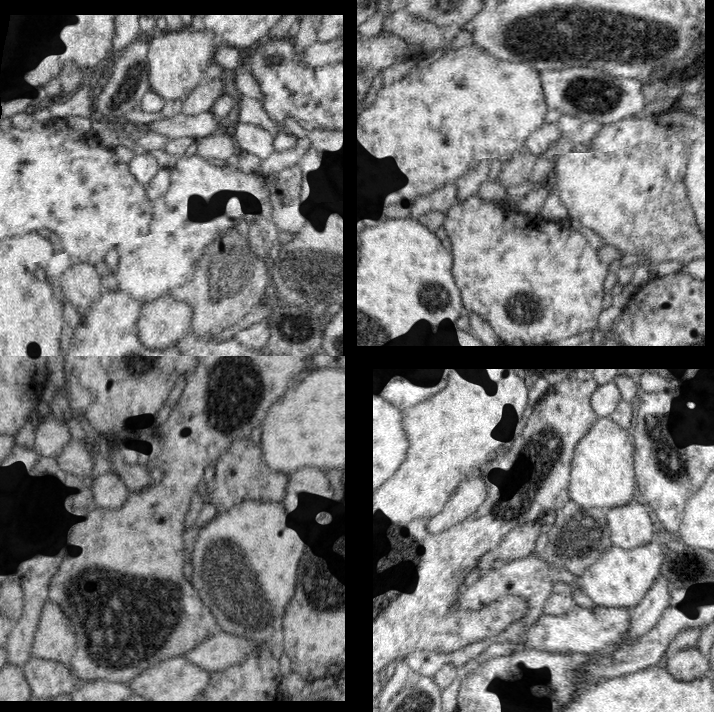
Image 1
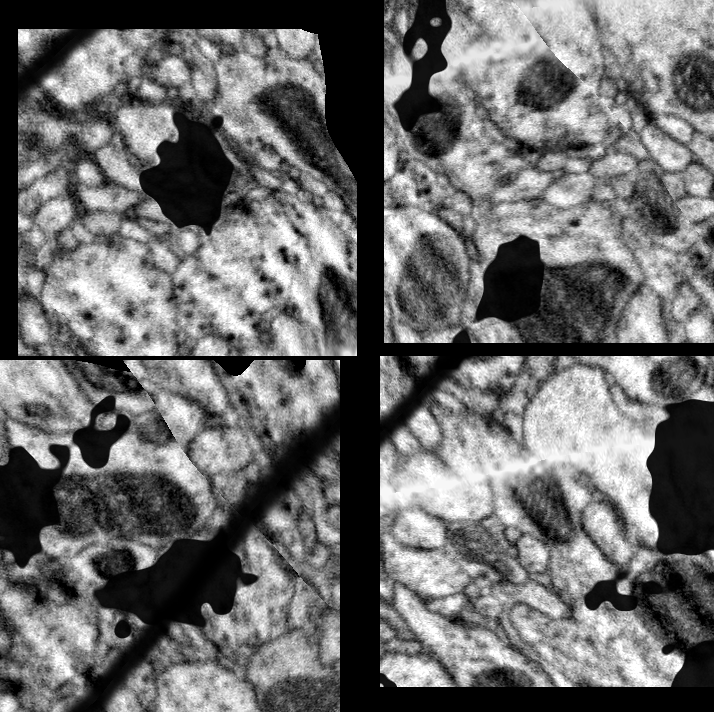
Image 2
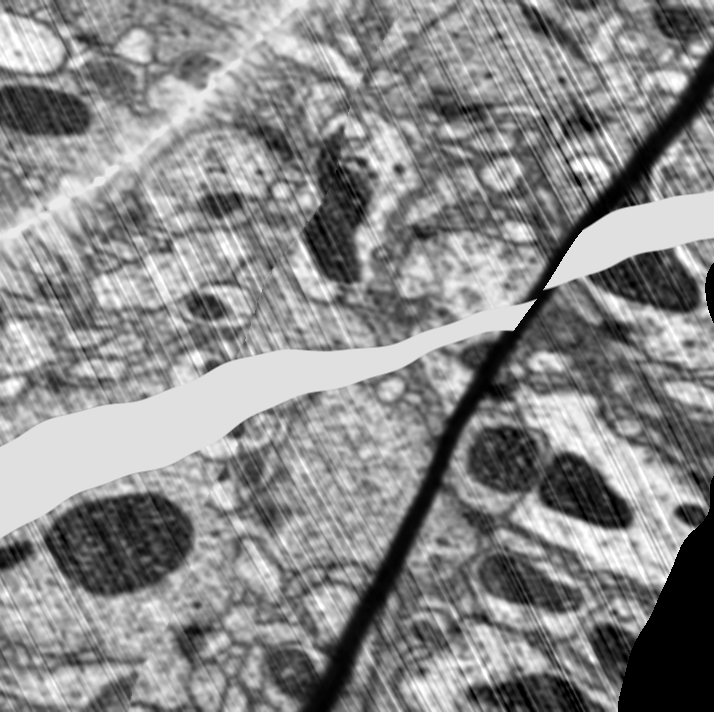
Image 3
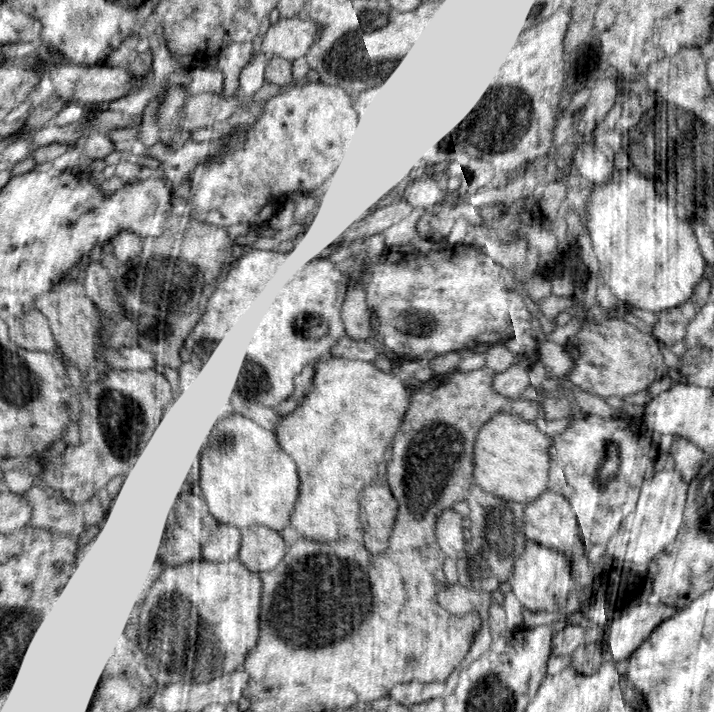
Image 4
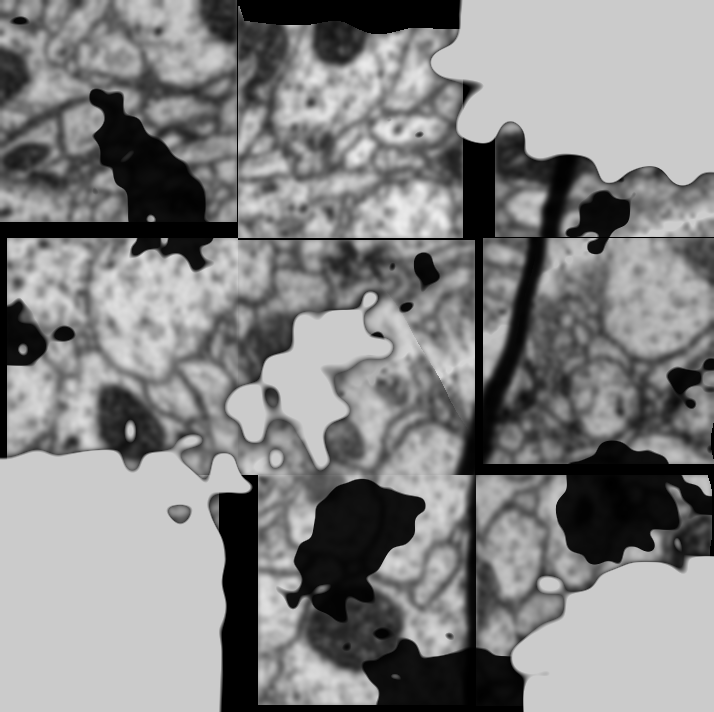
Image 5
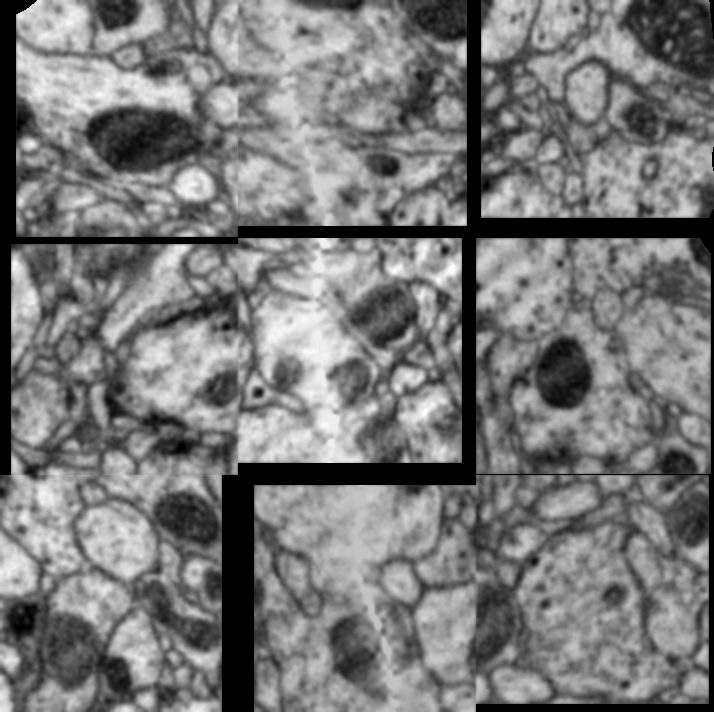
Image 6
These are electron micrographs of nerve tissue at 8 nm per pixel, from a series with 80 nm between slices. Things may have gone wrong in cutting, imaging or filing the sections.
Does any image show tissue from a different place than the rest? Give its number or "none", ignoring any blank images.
3

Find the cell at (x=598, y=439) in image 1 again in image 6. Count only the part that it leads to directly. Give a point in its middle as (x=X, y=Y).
(x=114, y=535)

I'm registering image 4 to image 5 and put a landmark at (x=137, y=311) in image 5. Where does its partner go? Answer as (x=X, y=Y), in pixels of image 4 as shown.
(x=10, y=258)

